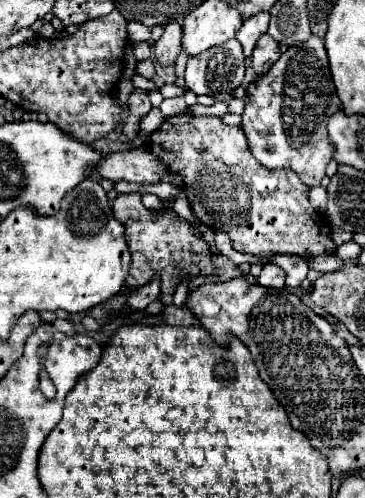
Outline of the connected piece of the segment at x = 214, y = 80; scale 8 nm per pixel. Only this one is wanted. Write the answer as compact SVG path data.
M236 38L220 44L220 46L212 46L208 48L208 52L202 52L200 56L192 56L186 64L186 88L192 90L194 94L232 94L236 86L242 84L244 78L244 52L242 46Z

